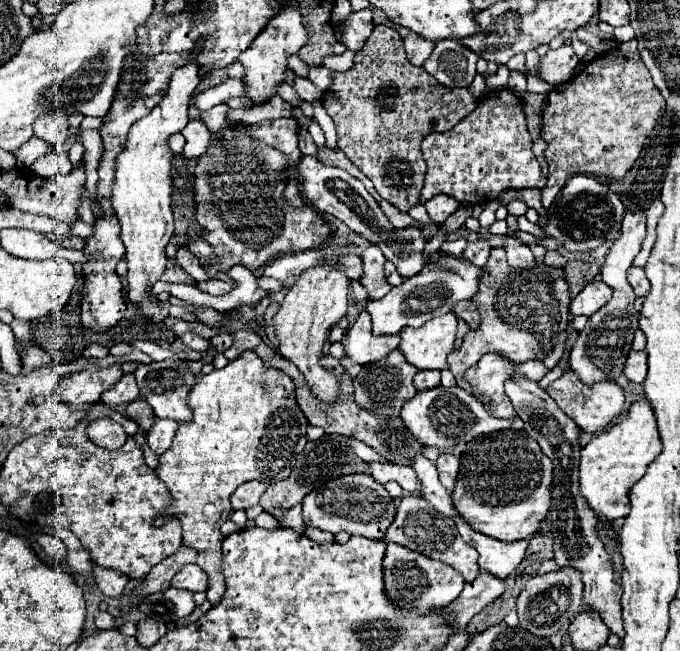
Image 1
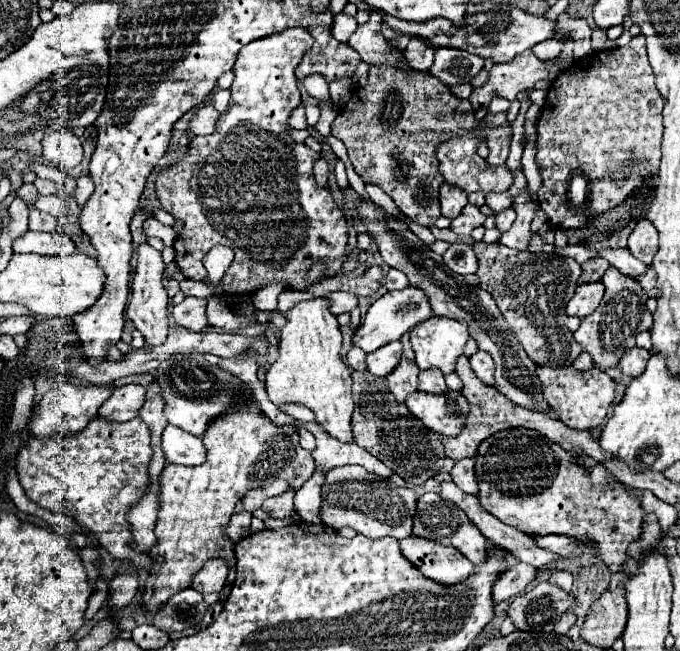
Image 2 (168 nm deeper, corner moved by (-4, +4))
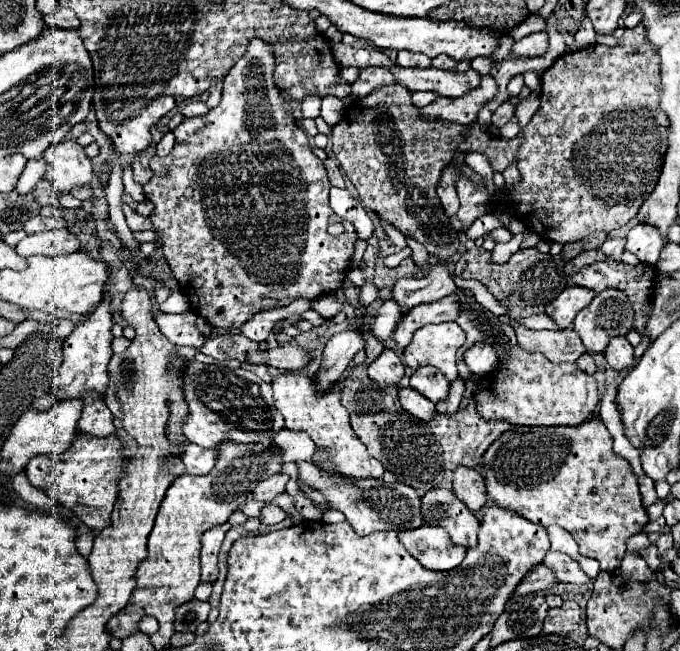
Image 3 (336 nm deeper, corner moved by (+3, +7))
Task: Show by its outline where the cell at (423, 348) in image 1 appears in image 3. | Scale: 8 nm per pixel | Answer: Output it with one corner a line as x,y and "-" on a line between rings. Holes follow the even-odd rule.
458,323
426,325
414,333
412,343
404,351
404,363
412,369
434,365
454,381
458,377
456,351
464,345
464,339
466,335

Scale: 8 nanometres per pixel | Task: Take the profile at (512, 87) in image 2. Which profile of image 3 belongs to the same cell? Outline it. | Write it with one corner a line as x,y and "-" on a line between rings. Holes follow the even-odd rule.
484,75
478,89
474,89
474,91
470,91
464,97
458,97
458,99
438,97
430,105
422,107
420,113
426,121
438,119
438,121
444,121
444,123
466,125
466,123
476,121
476,113
480,111
480,107
486,101
490,101
496,95
496,91
498,91
496,81
490,75

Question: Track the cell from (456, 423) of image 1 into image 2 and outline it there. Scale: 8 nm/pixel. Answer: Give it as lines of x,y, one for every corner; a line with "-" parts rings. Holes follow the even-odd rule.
413,392
405,406
411,410
413,416
417,416
429,430
443,434
443,436
455,436
463,430
465,418
469,416
469,402
461,392
445,392
445,394
425,394
425,392

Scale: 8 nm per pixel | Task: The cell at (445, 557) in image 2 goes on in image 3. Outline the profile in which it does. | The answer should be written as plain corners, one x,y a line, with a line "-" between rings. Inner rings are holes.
422,525
412,531
400,531
398,537
408,553
432,571
450,571
458,567
466,555
466,547
450,543
446,531
436,525

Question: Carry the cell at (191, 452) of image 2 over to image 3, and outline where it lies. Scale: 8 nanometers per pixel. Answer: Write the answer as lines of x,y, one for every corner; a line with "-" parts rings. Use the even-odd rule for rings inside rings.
188,443
188,445
184,445
182,463
186,465
186,471
190,475
206,475
208,471
212,471
216,457
218,457
216,449
204,449
194,443

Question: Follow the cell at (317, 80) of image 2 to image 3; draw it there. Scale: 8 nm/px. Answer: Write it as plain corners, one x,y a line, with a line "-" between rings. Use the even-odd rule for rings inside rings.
310,97
310,101
304,99
302,113
304,113
304,117
310,117
310,119
320,117
320,99
318,97

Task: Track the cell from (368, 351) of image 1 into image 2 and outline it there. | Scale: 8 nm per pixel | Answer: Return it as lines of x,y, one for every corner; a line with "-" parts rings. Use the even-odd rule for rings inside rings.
389,342
385,346
381,346
381,350
375,350
375,352
369,352
365,354
365,362
367,362
367,370
375,376
387,376
393,366
399,364
399,358
401,358
401,342

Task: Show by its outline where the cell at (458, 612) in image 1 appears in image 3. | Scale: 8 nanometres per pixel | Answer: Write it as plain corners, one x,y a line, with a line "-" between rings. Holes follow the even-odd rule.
538,565
534,571
530,571
524,581
518,585
516,593
518,595
530,595
530,593
546,593
550,587
558,585
560,581
556,579
556,573
548,569
546,565

